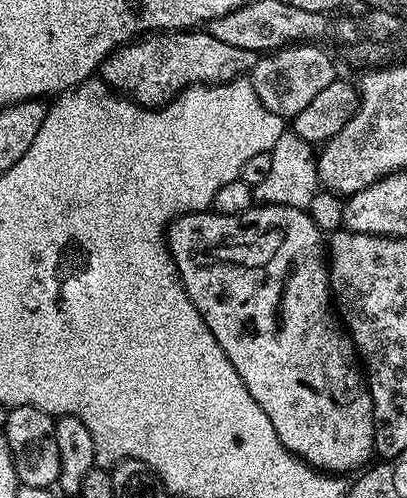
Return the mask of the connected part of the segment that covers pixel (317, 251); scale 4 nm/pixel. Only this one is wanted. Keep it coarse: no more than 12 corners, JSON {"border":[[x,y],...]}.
{"border":[[308,210],[179,215],[187,297],[292,455],[374,458]]}

